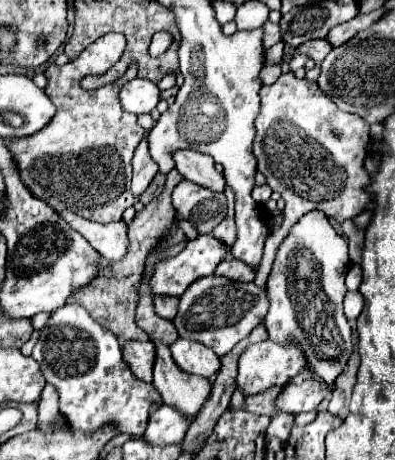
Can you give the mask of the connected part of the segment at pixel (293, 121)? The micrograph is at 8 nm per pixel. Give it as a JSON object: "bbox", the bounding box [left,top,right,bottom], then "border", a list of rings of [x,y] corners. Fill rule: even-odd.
{"bbox":[253,73,371,289],"border":[[[285,73],[273,85],[261,87],[259,95],[261,111],[255,119],[257,137],[253,153],[257,157],[257,169],[267,177],[267,185],[285,199],[285,221],[281,227],[271,231],[255,277],[257,287],[265,289],[275,251],[287,237],[293,223],[313,209],[323,211],[337,223],[353,219],[367,203],[371,203],[371,195],[365,191],[371,177],[363,167],[367,157],[365,145],[369,141],[369,125],[359,115],[341,111],[331,97],[317,87],[317,83]]]}

